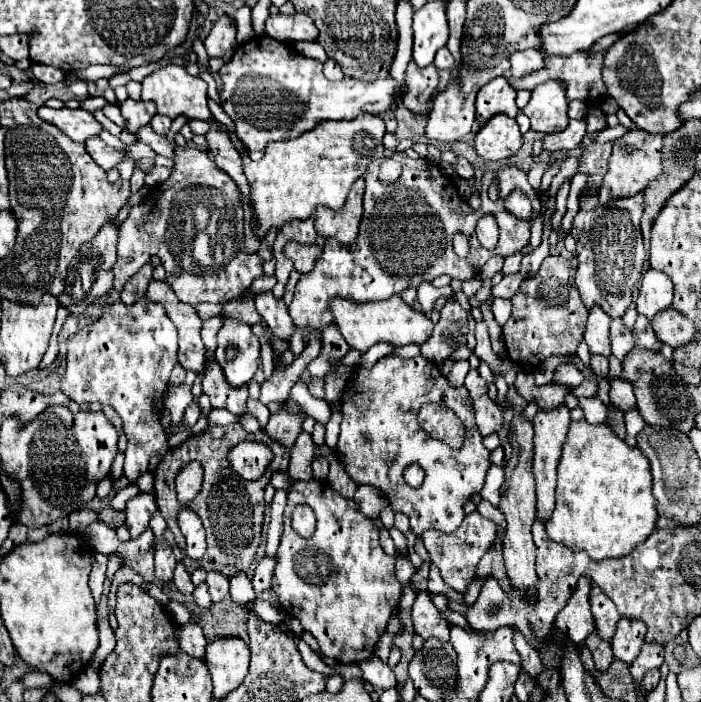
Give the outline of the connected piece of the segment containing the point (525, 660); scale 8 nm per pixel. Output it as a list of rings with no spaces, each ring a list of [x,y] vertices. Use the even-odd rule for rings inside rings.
[[[511,628],[511,630],[513,631],[513,643],[522,660],[522,669],[537,678],[544,670],[539,652],[528,644],[517,629]]]

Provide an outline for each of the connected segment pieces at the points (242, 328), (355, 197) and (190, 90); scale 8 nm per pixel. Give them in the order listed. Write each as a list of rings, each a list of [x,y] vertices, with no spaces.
[[[223,318],[217,332],[215,358],[227,382],[231,386],[243,386],[259,368],[259,338],[251,332],[249,324],[235,318]]]
[[[363,178],[353,182],[351,192],[341,210],[325,210],[323,206],[315,212],[315,230],[325,238],[335,238],[341,244],[353,244],[359,230],[359,220],[363,216]]]
[[[169,64],[161,70],[155,70],[153,74],[143,78],[143,100],[153,100],[157,104],[157,112],[165,114],[169,118],[175,118],[179,114],[185,114],[187,118],[197,118],[197,120],[209,120],[213,114],[207,108],[207,84],[197,78],[191,76],[187,72],[185,66],[177,66],[177,64]]]

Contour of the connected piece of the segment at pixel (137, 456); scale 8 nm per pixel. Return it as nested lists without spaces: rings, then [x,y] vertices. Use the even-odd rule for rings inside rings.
[[[141,296],[133,306],[125,306],[121,300],[111,304],[99,320],[89,322],[85,328],[77,330],[67,340],[65,356],[67,370],[61,378],[61,392],[65,392],[77,404],[101,402],[117,410],[117,414],[123,420],[123,430],[127,436],[123,474],[131,482],[147,472],[147,464],[153,454],[167,452],[167,436],[159,424],[159,418],[163,410],[163,396],[165,390],[169,388],[169,376],[175,362],[177,362],[177,330],[171,318],[165,314],[165,308],[159,302],[149,302],[147,296]]]

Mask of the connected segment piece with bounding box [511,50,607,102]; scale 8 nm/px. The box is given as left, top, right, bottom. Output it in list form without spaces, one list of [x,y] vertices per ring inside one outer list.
[[[585,50],[585,52],[575,52],[571,56],[545,56],[545,68],[521,80],[511,78],[513,88],[533,90],[537,84],[549,78],[559,78],[565,82],[569,100],[579,98],[589,102],[593,100],[601,102],[607,96],[605,84],[601,80],[603,54],[605,52],[599,52],[597,56],[589,56]]]

